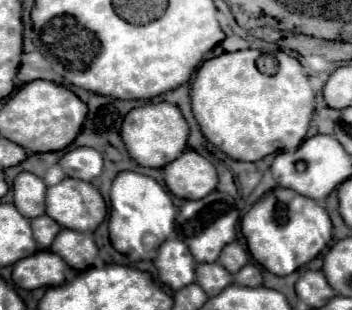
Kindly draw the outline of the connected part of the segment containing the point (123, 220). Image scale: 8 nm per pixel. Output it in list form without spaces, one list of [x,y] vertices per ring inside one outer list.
[[[122,171],[112,181],[110,205],[112,207],[110,207],[108,230],[112,247],[118,253],[128,255],[130,261],[154,259],[162,241],[166,241],[168,235],[174,231],[176,207],[172,203],[170,193],[152,177],[146,177],[142,173]]]

